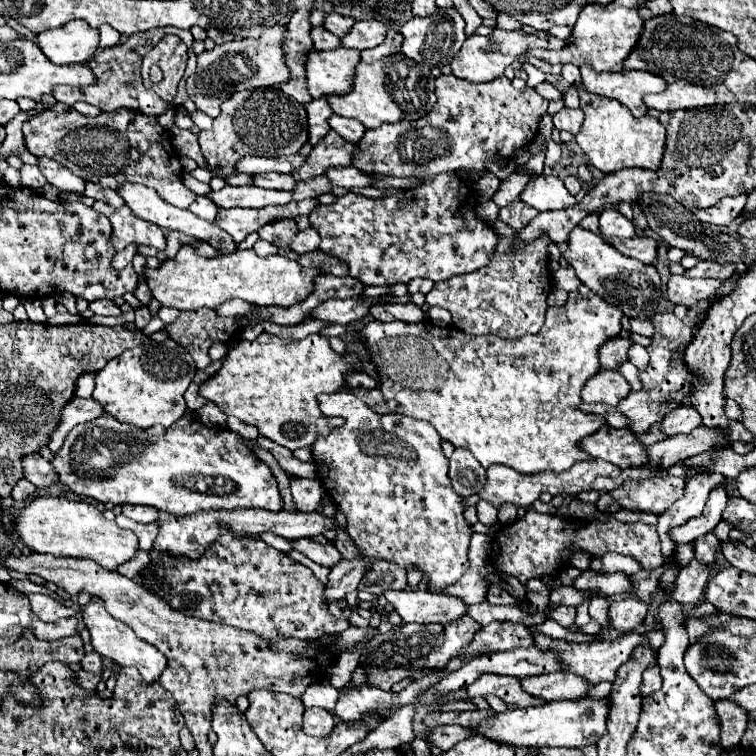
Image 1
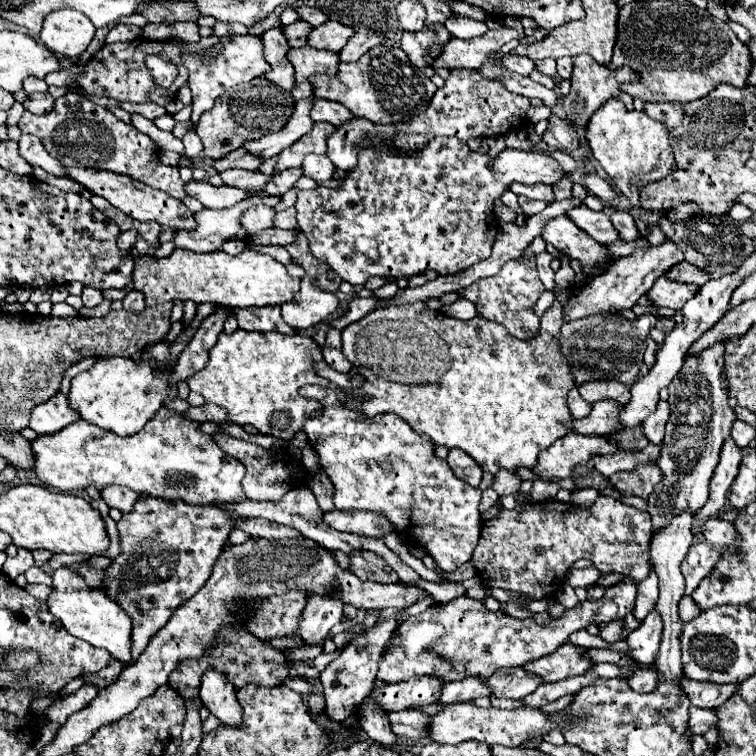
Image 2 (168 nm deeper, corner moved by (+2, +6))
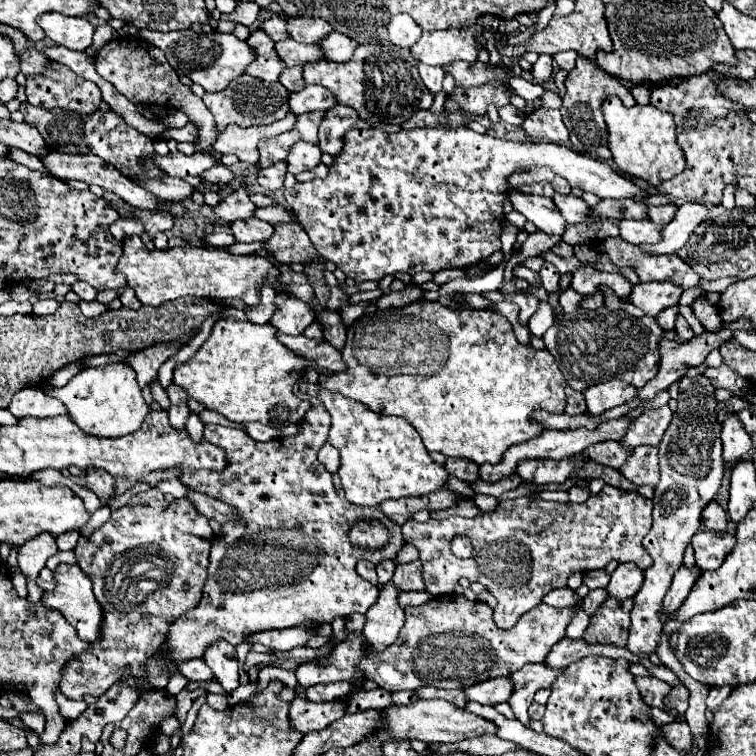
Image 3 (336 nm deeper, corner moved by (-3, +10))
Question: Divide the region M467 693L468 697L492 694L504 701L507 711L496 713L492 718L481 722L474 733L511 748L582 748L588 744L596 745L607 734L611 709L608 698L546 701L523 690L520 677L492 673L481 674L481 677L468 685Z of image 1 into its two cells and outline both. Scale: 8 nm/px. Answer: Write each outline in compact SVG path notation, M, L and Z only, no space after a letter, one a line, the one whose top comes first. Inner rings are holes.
M484 673L467 687L468 697L492 694L501 698L507 710L529 708L546 704L546 699L535 697L522 688L520 677Z
M608 698L547 701L540 706L496 713L492 718L481 722L474 733L476 736L491 738L511 748L582 748L588 744L596 745L598 740L607 734L610 709Z

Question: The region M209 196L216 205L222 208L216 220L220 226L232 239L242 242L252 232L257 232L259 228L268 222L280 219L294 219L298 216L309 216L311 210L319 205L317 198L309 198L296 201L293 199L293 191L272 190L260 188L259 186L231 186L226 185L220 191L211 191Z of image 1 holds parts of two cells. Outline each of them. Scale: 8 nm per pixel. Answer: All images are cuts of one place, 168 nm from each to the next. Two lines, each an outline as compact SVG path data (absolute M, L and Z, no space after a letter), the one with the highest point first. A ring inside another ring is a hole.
M226 185L220 191L211 191L209 196L222 209L264 208L269 205L283 205L291 202L293 191L272 190L259 186Z
M317 198L299 201L292 199L287 204L269 205L259 209L242 207L222 209L216 224L228 233L235 242L239 243L268 222L309 216L311 210L315 210L319 205L318 202Z

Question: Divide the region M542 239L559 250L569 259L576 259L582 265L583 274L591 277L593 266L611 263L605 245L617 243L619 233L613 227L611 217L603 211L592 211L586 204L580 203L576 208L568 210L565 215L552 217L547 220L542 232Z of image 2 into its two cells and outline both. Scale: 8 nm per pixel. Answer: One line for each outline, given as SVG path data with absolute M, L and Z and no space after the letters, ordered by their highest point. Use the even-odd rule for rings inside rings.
M580 203L576 208L568 210L565 216L599 244L608 245L619 241L619 233L613 227L611 217L603 211L589 210L586 204Z
M565 215L547 220L543 228L542 239L554 246L562 255L578 260L582 265L583 274L587 277L591 277L593 266L609 264L612 261L605 245L593 240Z

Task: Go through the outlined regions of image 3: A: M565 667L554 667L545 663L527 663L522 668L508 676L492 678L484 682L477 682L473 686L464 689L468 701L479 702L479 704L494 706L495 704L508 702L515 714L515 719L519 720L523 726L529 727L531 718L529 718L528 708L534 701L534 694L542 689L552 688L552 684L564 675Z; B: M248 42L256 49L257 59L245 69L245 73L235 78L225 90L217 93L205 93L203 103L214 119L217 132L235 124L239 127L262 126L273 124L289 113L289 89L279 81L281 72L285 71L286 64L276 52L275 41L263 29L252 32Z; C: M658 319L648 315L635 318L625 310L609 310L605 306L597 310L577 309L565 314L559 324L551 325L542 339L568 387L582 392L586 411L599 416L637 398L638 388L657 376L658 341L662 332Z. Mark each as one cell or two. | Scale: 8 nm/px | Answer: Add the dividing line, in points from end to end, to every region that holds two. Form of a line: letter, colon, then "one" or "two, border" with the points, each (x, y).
A: two, border (510, 675), (514, 689), (508, 701)
B: two, border (244, 73), (264, 81), (277, 81)
C: two, border (637, 389), (631, 383), (616, 378), (589, 385), (582, 392)

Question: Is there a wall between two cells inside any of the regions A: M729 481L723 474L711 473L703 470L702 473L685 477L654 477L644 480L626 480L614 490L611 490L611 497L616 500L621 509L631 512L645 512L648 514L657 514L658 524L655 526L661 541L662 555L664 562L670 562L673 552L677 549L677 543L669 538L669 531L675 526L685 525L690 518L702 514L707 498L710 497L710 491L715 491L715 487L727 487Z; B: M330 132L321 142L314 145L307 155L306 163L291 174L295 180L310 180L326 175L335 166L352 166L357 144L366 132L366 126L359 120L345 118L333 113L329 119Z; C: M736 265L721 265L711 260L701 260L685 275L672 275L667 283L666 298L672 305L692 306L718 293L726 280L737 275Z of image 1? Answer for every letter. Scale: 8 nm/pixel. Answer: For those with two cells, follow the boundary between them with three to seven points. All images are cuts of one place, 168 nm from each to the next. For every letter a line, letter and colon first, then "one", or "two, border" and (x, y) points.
A: two, border (686, 480), (684, 482), (683, 494), (658, 515)
B: two, border (331, 130), (337, 131), (347, 141), (356, 145)
C: two, border (685, 276), (715, 277), (725, 280)

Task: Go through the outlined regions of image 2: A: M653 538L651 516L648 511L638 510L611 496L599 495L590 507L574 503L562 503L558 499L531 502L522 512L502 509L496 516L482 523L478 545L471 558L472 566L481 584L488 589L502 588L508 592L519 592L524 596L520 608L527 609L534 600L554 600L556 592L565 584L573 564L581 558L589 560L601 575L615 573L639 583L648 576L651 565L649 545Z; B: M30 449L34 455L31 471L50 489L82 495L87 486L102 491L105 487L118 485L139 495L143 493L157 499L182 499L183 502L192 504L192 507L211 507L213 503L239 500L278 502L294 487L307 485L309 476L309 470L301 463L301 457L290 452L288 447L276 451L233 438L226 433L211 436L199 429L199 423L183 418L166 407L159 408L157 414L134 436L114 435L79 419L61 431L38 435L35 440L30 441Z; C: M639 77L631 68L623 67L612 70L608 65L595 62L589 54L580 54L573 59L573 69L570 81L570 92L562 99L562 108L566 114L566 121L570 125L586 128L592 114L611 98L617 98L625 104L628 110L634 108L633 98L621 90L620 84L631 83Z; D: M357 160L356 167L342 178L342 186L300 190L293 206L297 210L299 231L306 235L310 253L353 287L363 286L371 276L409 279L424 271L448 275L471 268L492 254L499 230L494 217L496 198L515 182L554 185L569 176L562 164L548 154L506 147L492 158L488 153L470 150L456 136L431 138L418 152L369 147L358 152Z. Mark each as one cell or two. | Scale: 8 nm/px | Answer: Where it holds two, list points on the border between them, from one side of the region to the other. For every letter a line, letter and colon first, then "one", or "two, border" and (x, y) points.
A: one
B: two, border (212, 436), (211, 438), (224, 451), (243, 465), (245, 473), (240, 484), (247, 499)
C: one
D: one

